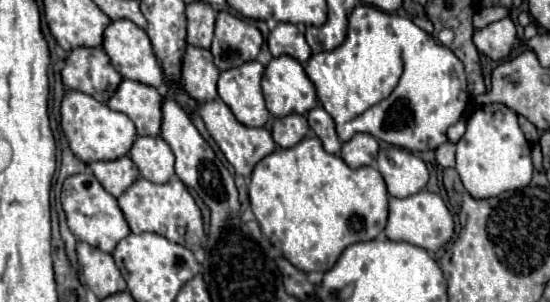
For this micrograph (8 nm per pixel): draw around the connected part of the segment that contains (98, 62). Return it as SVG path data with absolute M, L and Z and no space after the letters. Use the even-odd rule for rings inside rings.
M100 47L72 49L62 69L62 83L68 89L80 89L102 103L108 101L120 81L122 75L110 65L108 55Z

